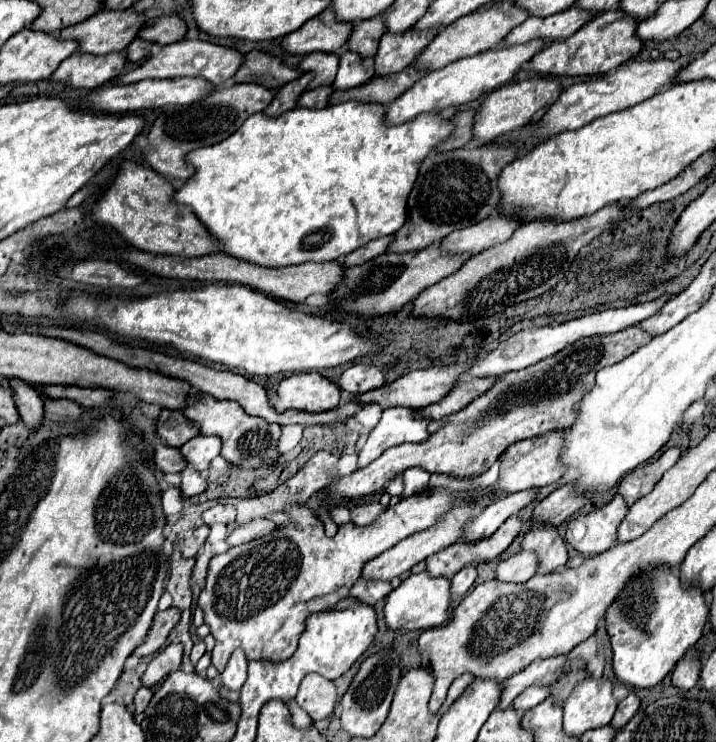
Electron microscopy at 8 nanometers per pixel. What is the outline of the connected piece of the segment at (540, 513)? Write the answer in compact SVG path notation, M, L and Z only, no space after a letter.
M570 483L558 487L556 491L552 491L546 499L542 499L534 507L532 521L534 523L544 523L544 525L558 527L574 511L578 511L580 507L584 507L590 501L590 499L576 499L576 497L578 495L574 495L574 491L570 491Z

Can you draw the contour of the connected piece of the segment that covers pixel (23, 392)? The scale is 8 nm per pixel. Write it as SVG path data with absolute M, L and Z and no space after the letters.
M10 379L10 387L14 393L14 403L18 407L20 419L30 429L36 429L42 423L42 397L32 385L28 385L22 379Z

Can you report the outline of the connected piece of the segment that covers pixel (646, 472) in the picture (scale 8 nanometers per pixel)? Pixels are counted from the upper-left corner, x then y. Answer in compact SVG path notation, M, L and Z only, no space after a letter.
M670 447L656 461L646 463L642 467L636 467L630 475L626 475L620 481L618 493L624 495L628 505L636 503L640 497L648 495L654 489L654 485L662 479L664 471L668 471L680 459L680 455L682 455L680 447Z

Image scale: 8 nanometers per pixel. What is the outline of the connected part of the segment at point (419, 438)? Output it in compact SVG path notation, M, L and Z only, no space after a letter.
M390 407L382 411L378 425L370 431L364 447L358 451L358 467L366 467L386 449L402 443L422 443L428 439L428 419L410 419L414 411L406 407Z

